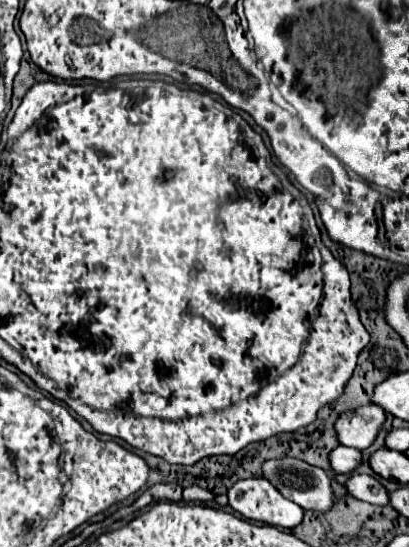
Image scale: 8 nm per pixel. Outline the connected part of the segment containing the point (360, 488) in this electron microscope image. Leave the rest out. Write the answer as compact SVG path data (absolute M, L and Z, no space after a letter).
M353 473L349 477L349 481L345 483L345 487L355 499L361 499L361 501L367 501L373 505L387 505L389 503L387 489L371 475Z

